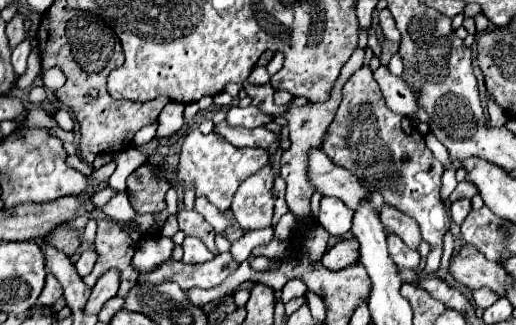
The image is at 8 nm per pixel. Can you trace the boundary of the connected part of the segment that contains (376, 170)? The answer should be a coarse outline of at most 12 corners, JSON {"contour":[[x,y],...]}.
{"contour":[[368,65],[342,87],[322,149],[418,221],[436,273],[452,223],[442,163],[386,107]]}

